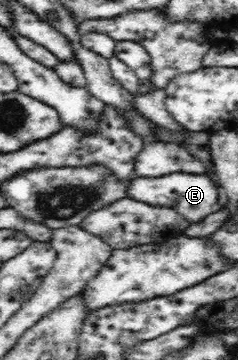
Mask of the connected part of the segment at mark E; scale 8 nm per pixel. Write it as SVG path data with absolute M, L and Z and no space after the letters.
M170 173L162 177L134 177L129 183L127 197L153 205L154 207L172 207L190 223L202 221L206 215L220 209L218 193L212 179L206 175L189 173Z

